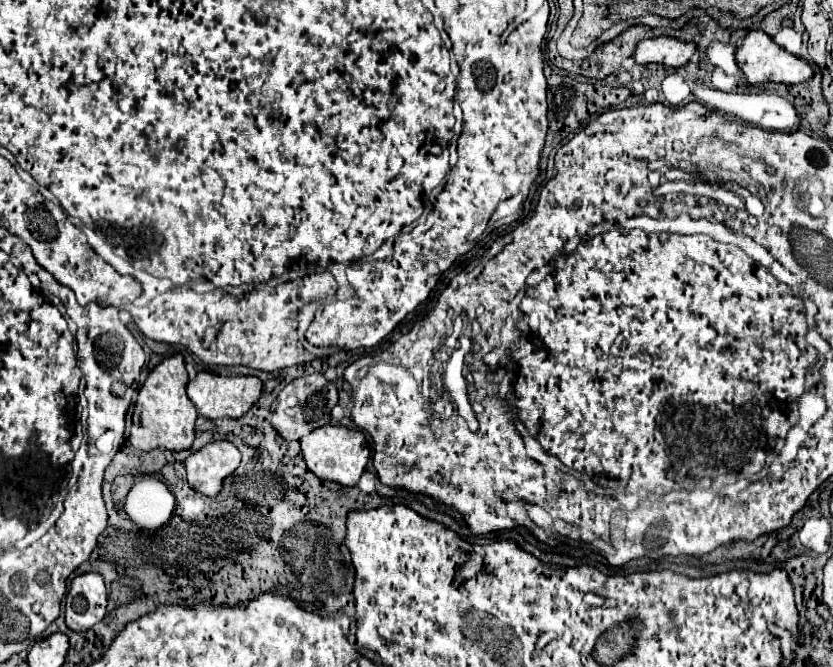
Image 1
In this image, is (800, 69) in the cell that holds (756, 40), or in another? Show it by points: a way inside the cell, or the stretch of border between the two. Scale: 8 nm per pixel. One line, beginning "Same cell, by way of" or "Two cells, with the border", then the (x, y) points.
Same cell, by way of (775, 62)

